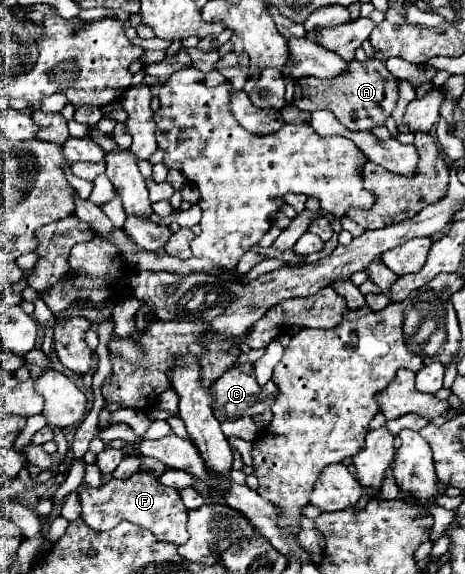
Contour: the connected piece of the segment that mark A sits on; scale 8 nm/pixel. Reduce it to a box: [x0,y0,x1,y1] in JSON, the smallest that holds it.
[294,58,398,130]

